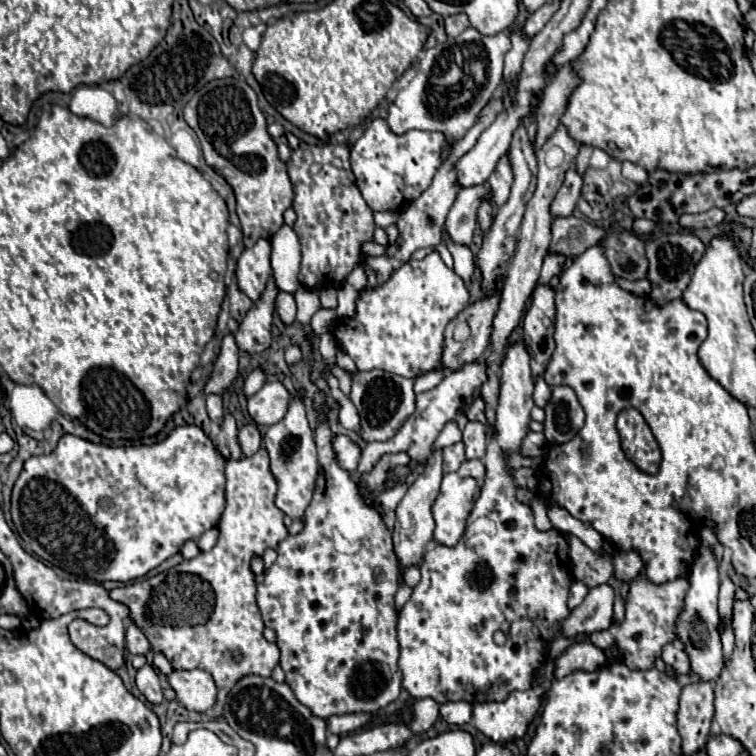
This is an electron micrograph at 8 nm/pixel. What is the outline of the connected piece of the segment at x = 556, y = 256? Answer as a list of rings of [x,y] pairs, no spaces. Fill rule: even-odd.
[[[548,253],[544,257],[544,265],[542,265],[542,273],[540,273],[540,279],[538,279],[538,285],[546,285],[554,275],[560,273],[560,269],[564,267],[564,263],[568,261],[570,257],[568,255],[562,255],[562,253]]]

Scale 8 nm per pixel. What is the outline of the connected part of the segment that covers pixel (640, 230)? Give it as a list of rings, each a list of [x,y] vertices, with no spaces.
[[[634,219],[634,223],[632,223],[634,235],[648,235],[654,227],[656,227],[656,223],[650,219]]]

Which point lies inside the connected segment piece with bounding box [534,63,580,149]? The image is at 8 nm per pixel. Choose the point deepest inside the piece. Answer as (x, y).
(553, 103)

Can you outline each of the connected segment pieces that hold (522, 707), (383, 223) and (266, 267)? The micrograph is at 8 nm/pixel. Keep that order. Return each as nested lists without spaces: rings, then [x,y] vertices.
[[[552,661],[544,663],[542,669],[536,673],[532,689],[528,689],[528,691],[514,691],[502,703],[496,703],[496,701],[492,701],[492,703],[474,703],[472,705],[472,721],[474,721],[476,729],[482,729],[482,733],[486,737],[490,737],[492,741],[514,741],[516,737],[522,737],[528,731],[528,725],[534,721],[534,717],[538,713],[538,707],[540,707],[544,691],[550,687],[552,669],[554,669]]]
[[[382,211],[374,213],[374,221],[377,227],[386,229],[391,224],[397,223],[399,212],[397,211]]]
[[[260,239],[254,247],[244,249],[244,253],[238,259],[238,265],[236,265],[238,285],[252,301],[260,297],[262,289],[266,287],[266,281],[270,279],[270,273],[272,273],[270,251],[272,251],[270,241]]]

